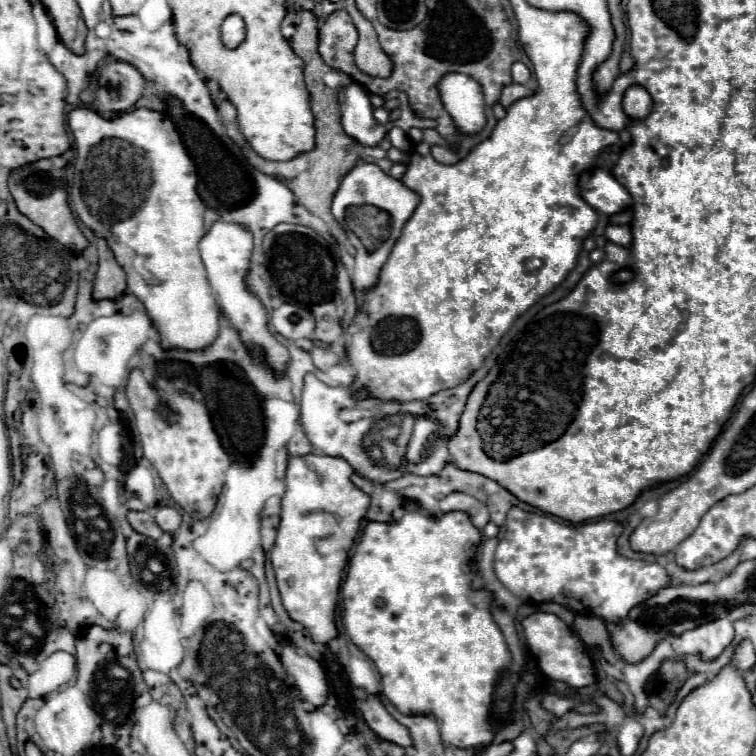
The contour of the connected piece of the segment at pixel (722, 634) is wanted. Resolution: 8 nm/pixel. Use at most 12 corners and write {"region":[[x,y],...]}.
{"region":[[727,618],[671,638],[675,654],[717,658],[733,640]]}

